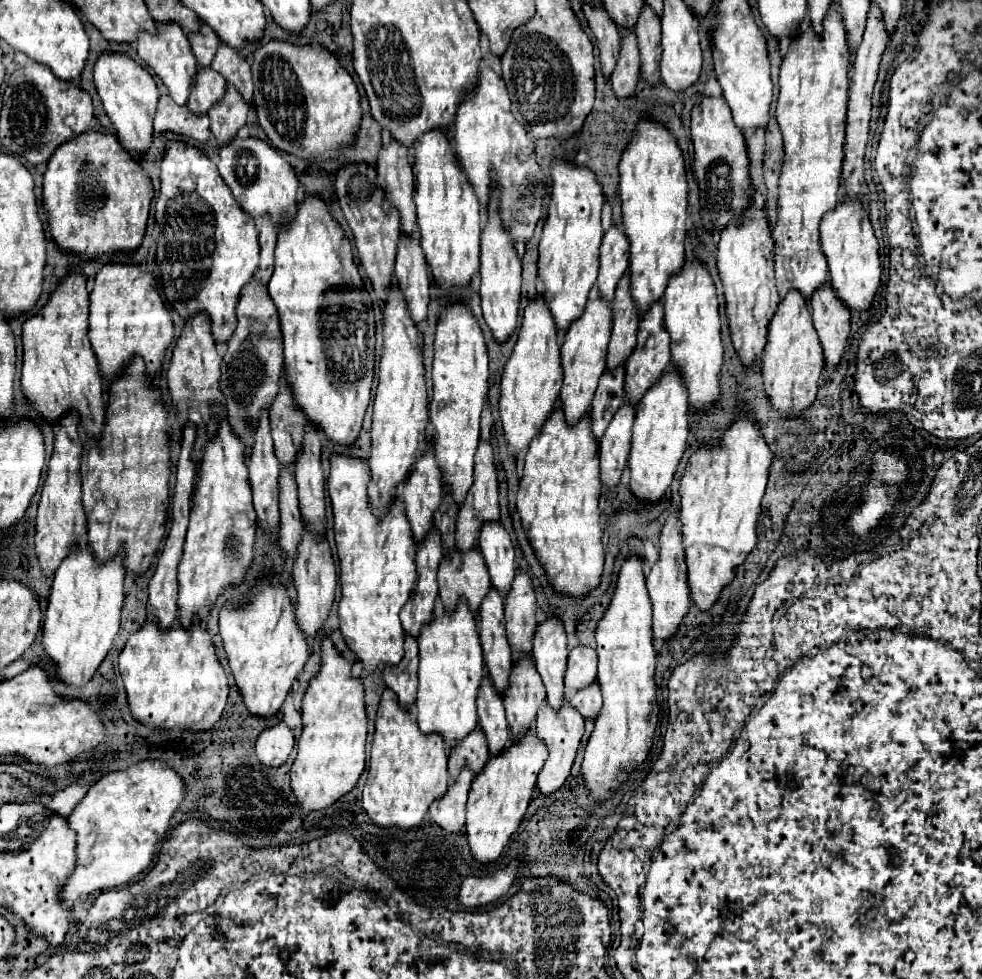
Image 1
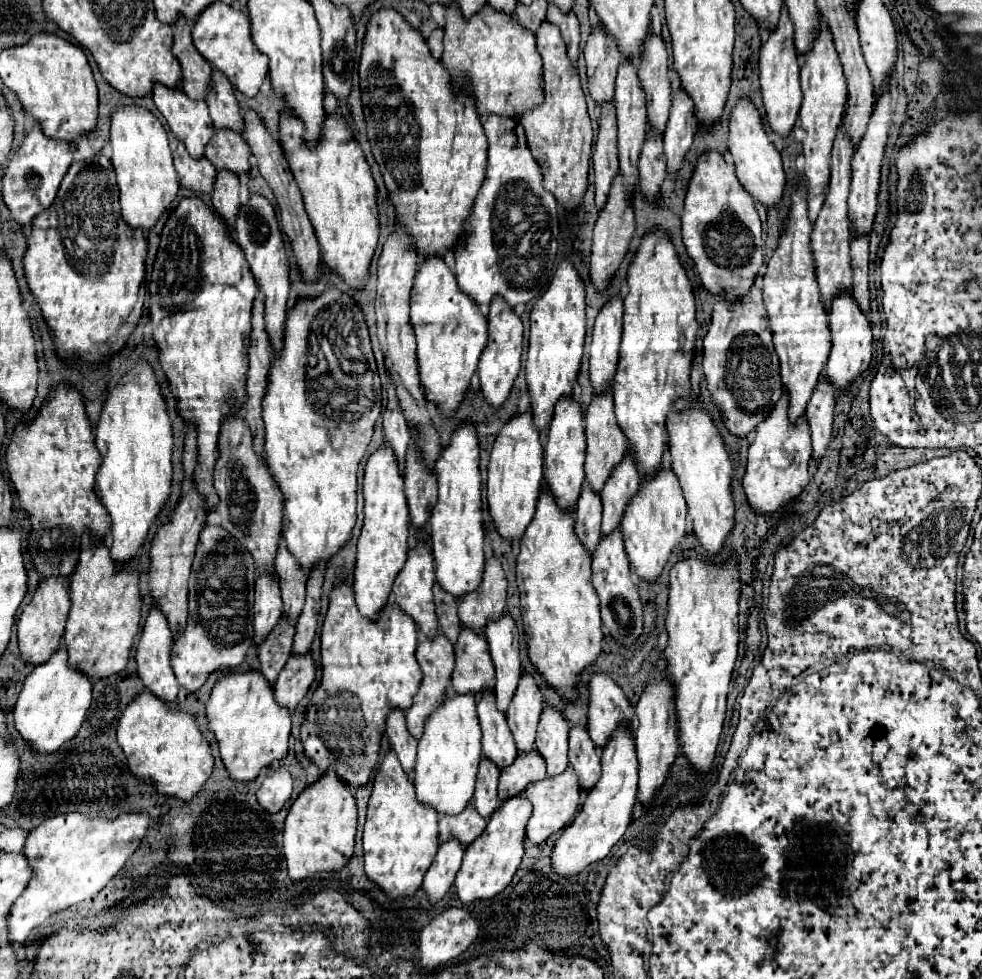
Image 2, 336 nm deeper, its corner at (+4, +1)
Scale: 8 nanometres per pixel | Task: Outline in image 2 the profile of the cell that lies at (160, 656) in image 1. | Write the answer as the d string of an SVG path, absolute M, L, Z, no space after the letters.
M147 689L135 695L135 699L125 707L117 727L117 741L131 771L141 779L151 781L163 795L175 795L189 801L211 777L211 745L199 729L197 717L189 711L163 703L163 699L151 695Z

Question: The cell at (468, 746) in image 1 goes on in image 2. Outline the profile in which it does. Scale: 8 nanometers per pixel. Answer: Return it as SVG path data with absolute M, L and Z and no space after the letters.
M469 803L459 815L441 815L439 817L439 839L457 837L463 847L467 847L477 835L483 833L485 819L475 811L475 805Z

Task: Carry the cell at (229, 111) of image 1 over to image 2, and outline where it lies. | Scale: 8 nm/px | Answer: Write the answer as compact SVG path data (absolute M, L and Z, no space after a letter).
M217 171L213 187L213 209L227 221L233 229L235 215L239 209L239 177L233 171Z

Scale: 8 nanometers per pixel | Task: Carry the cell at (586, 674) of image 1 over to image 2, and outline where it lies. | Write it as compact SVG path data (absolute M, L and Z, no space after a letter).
M593 673L587 683L587 691L587 731L597 747L605 747L617 723L633 723L635 713L621 687L607 673Z

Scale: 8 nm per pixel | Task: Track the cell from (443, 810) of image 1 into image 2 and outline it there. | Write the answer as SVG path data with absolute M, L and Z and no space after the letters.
M447 839L447 843L439 845L439 851L423 879L423 889L427 891L431 903L441 899L453 885L455 875L461 867L461 857L463 849L459 847L459 843L455 843L455 839Z

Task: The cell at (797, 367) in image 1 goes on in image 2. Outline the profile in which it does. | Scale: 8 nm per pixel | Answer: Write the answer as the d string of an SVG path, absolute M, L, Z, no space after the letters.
M783 391L779 403L771 409L771 415L755 429L755 439L749 447L747 471L743 477L743 489L747 493L749 505L757 513L773 513L781 505L789 503L801 493L809 483L807 465L811 459L811 427L807 427L807 417L801 415L795 423L787 417L787 391Z

